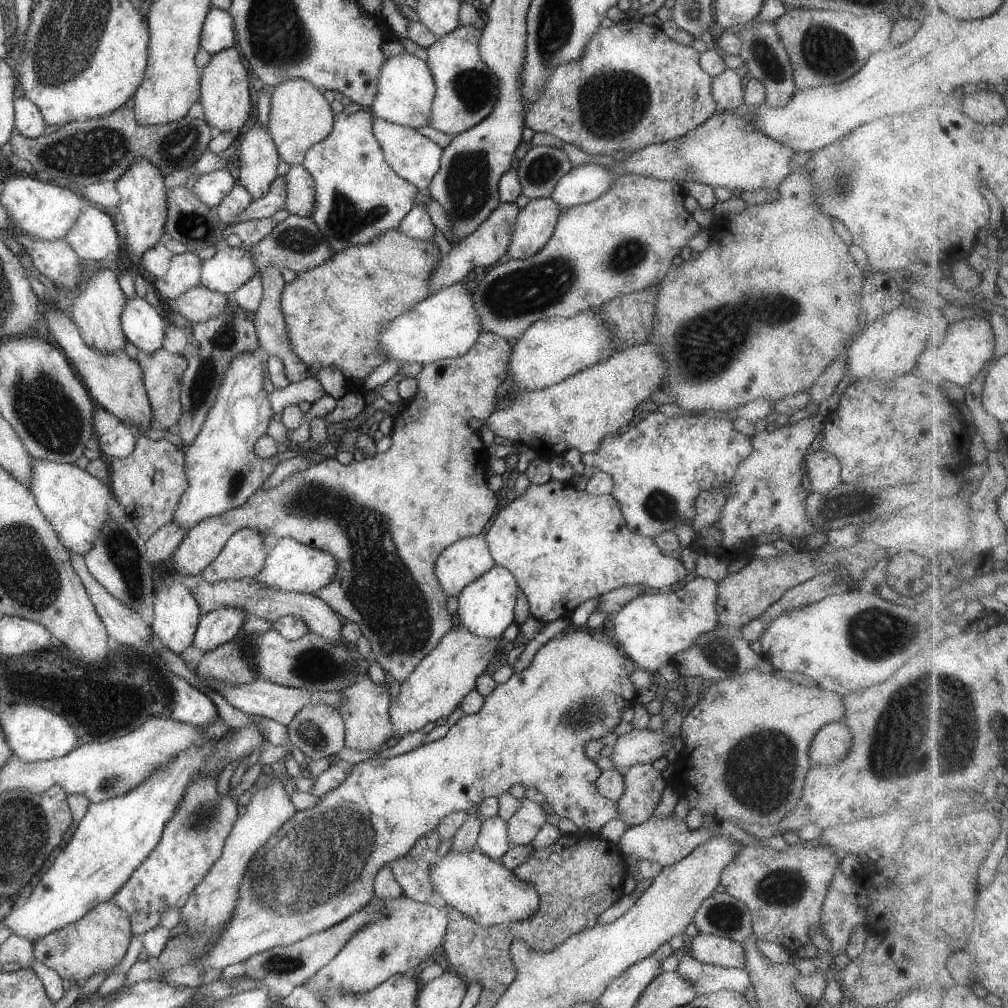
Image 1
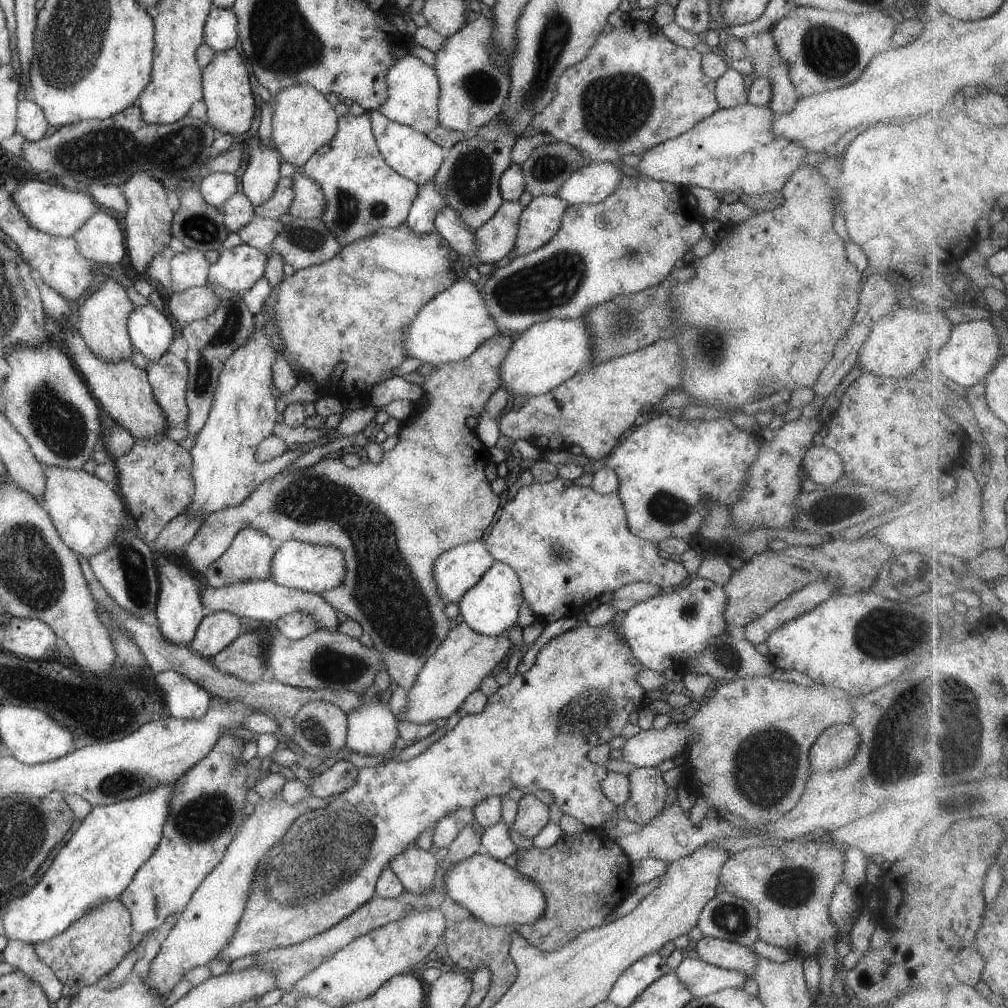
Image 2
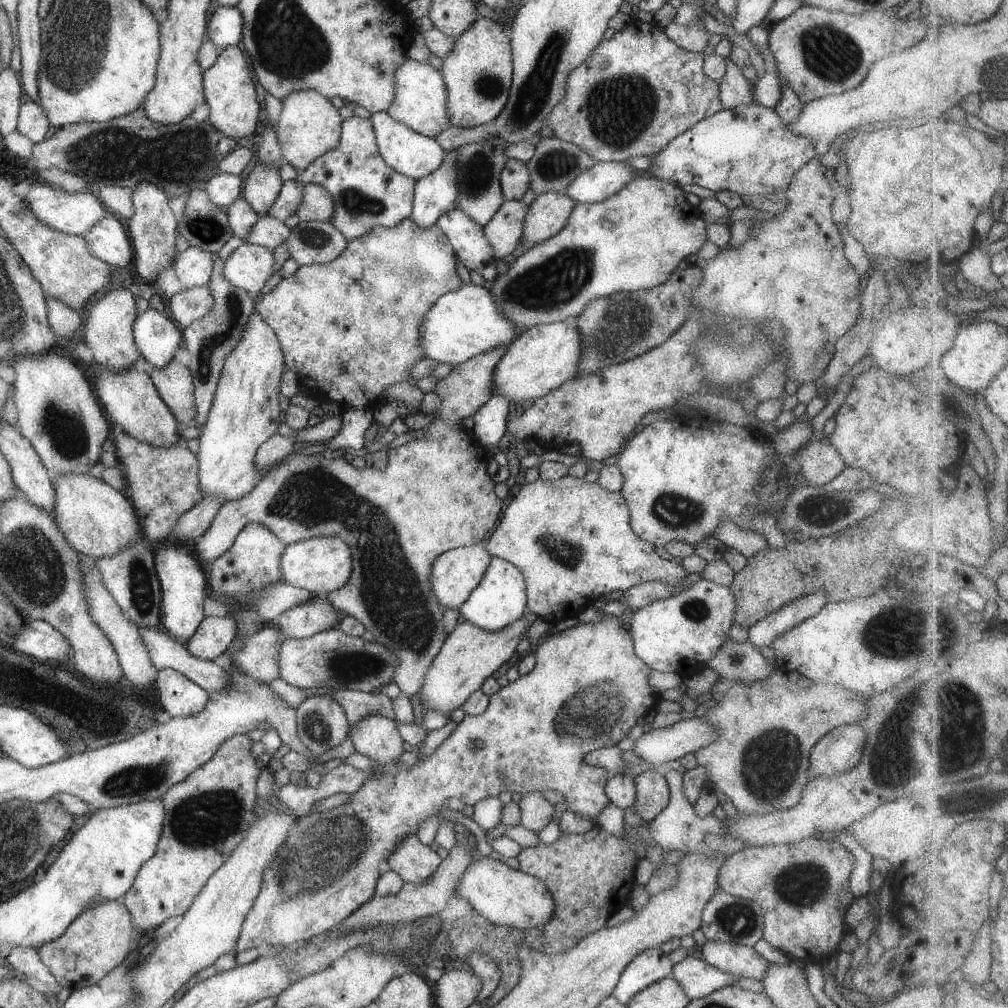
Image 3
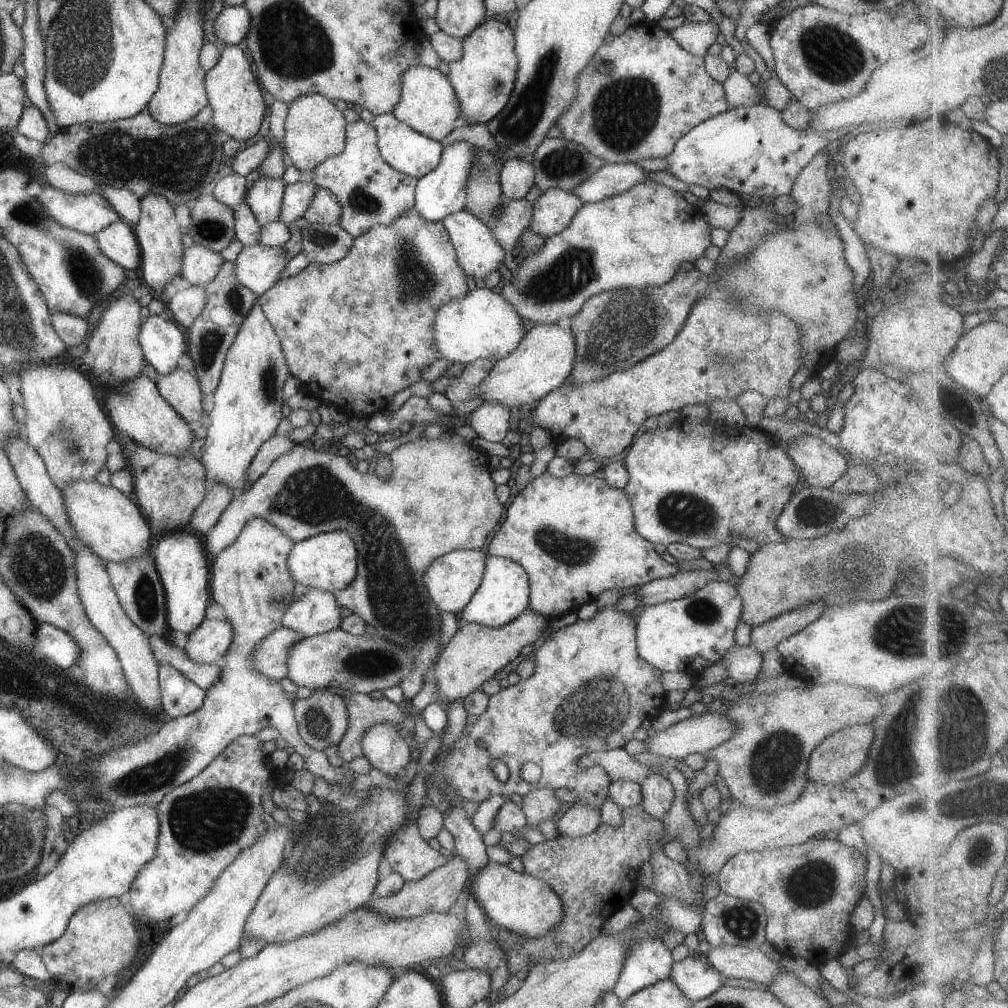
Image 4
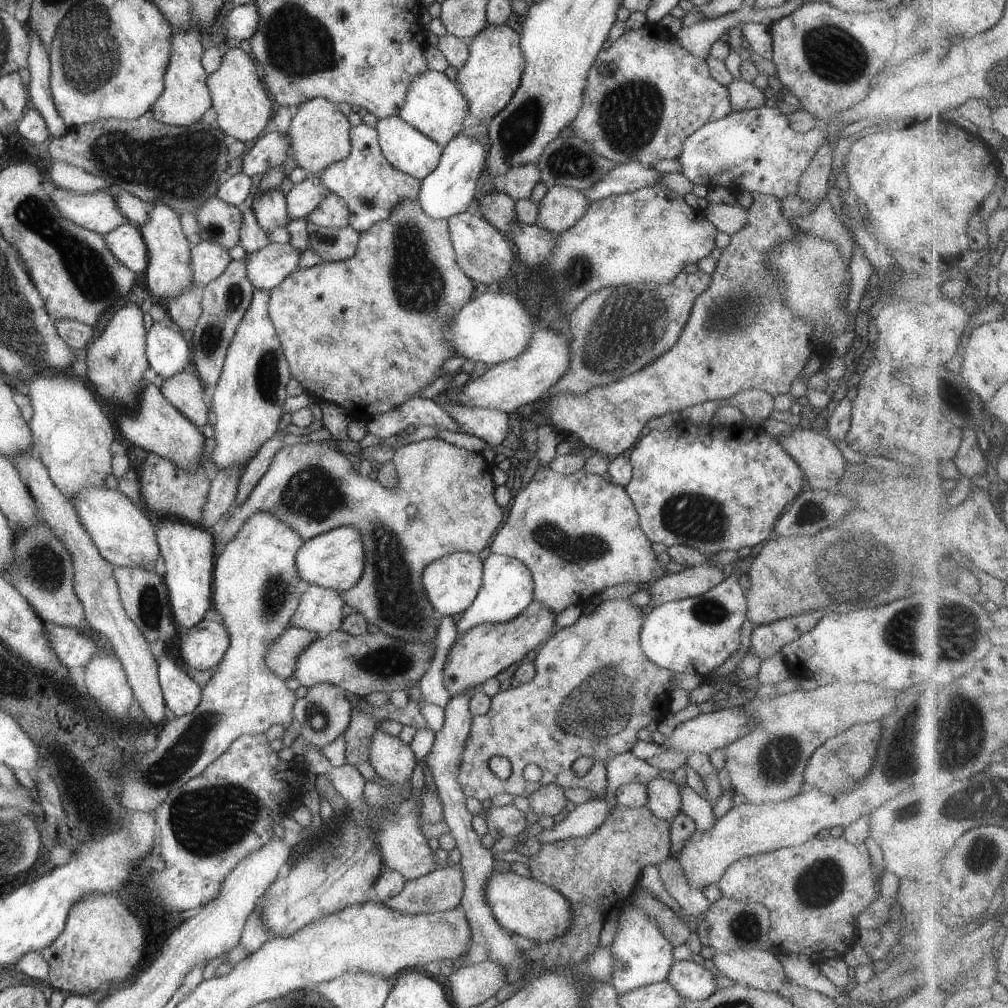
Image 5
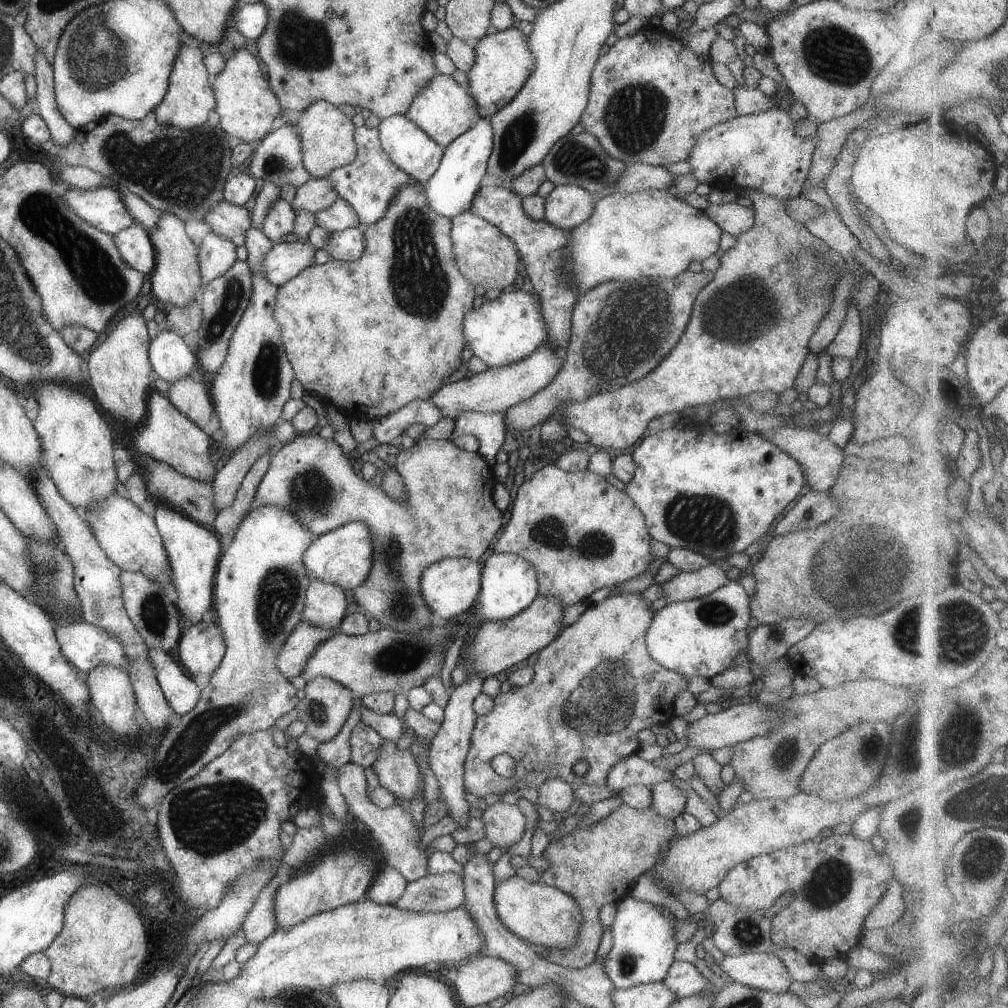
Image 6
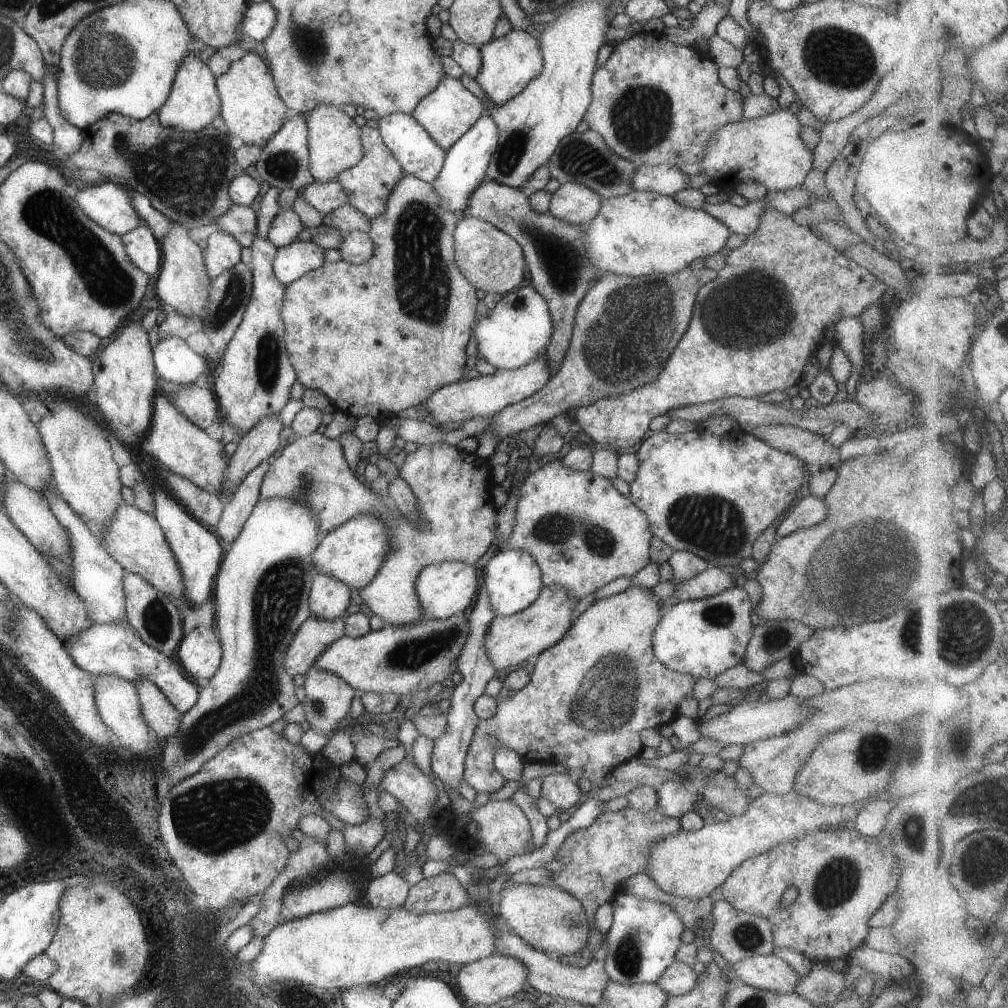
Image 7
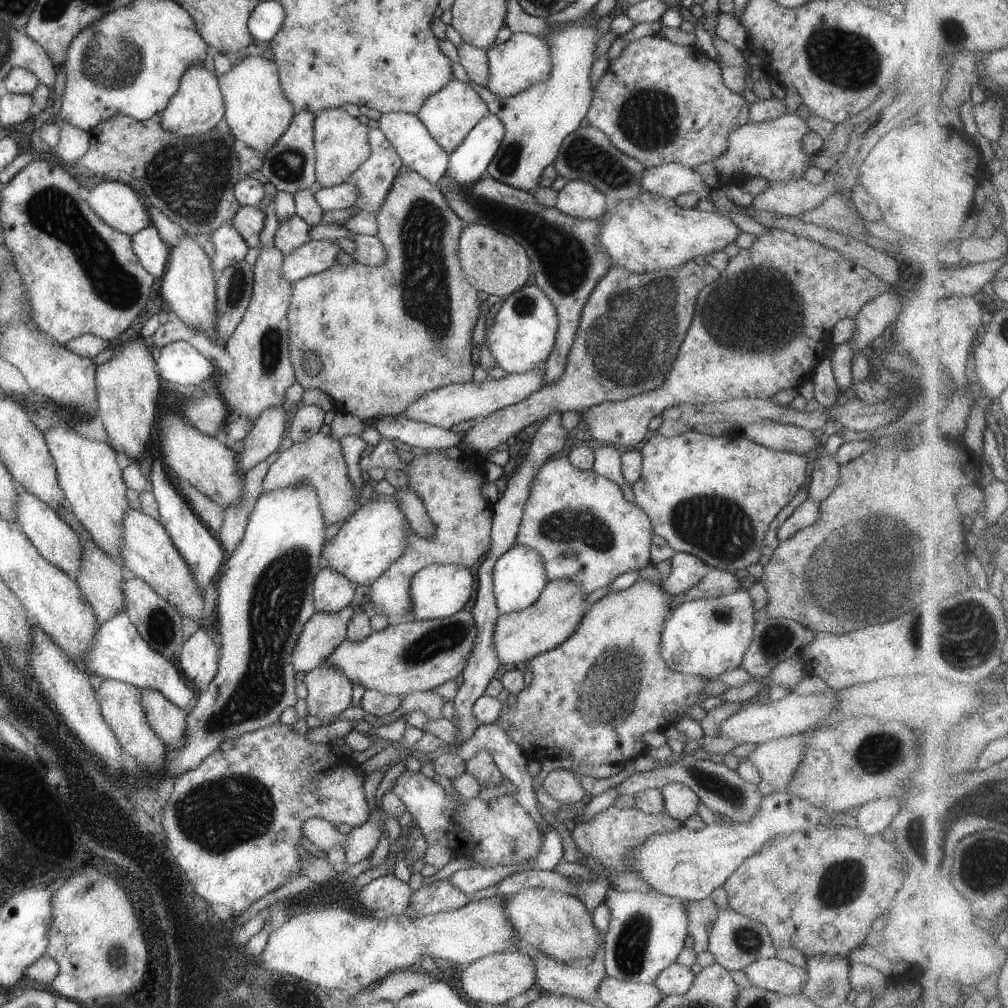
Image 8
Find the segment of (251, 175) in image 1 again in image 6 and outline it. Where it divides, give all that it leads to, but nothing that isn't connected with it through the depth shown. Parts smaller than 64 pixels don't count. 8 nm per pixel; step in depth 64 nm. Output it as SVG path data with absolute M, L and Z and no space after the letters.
M279 198L268 211L263 222L262 232L273 242L284 242L284 236L294 233L297 214L288 201Z

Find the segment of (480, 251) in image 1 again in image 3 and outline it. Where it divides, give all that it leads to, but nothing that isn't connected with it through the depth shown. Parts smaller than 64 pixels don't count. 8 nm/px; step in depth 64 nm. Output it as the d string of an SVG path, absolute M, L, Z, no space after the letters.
M505 200L486 226L483 226L485 238L494 251L494 261L498 258L510 259L510 253L521 241L528 209L529 205L521 200Z

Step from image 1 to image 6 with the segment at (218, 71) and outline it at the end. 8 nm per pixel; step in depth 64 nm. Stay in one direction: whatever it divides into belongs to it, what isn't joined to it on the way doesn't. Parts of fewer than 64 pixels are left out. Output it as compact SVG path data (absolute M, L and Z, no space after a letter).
M237 50L234 57L226 61L224 70L211 78L220 126L230 136L240 138L244 143L258 143L272 128L272 122L281 116L283 108L270 86L269 80L260 68L260 60L248 50Z

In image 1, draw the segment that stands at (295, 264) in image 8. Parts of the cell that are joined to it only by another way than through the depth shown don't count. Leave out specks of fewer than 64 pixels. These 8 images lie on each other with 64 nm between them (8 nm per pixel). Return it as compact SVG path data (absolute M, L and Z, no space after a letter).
M221 244L210 260L201 264L201 286L223 295L234 295L257 273L257 264L248 246Z

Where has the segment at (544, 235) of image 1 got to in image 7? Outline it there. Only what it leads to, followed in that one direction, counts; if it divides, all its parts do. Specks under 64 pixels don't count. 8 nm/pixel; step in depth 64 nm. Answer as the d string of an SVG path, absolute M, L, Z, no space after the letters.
M567 182L553 192L549 214L573 225L586 224L598 214L604 199L577 182Z

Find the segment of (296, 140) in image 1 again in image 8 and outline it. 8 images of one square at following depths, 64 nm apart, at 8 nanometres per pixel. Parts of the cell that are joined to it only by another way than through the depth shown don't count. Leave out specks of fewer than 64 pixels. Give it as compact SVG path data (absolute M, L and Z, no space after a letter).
M342 107L324 109L321 113L316 113L314 126L317 182L324 188L347 182L351 174L371 155L368 142L370 128Z

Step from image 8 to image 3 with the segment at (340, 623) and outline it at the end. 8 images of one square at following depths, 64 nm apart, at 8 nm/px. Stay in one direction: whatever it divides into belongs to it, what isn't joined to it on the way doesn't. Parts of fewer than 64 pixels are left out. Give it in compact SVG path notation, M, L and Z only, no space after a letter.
M276 625L268 626L255 635L246 637L237 645L229 648L226 655L231 657L232 665L238 667L245 675L251 676L253 679L261 683L271 683L274 679L280 677L279 659L280 645L286 638L281 628Z

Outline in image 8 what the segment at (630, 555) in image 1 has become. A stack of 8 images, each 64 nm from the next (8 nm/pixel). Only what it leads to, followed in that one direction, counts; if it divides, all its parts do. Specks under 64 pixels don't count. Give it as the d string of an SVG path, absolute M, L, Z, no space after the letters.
M566 456L560 458L554 458L554 460L547 460L541 467L540 470L535 474L534 480L532 481L528 500L524 505L523 517L519 526L519 531L515 540L515 544L523 544L528 548L533 548L541 554L541 558L545 564L545 571L547 572L547 580L551 581L554 579L568 579L573 583L578 583L585 592L589 595L592 591L606 585L610 585L617 576L625 572L632 570L638 570L645 568L650 560L650 541L653 535L653 526L649 516L636 504L629 502L624 498L622 489L611 480L596 474L592 471L583 471L576 468Z

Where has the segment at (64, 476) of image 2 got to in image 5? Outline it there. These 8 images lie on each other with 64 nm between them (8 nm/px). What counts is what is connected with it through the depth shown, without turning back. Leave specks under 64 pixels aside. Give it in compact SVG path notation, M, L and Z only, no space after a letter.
M86 487L72 497L72 504L85 531L92 537L95 547L109 563L116 567L155 570L160 557L155 520L144 514L129 496L106 487Z

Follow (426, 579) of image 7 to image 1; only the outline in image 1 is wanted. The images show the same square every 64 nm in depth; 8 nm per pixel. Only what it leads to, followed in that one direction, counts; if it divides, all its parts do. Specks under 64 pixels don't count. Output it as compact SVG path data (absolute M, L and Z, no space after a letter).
M484 534L458 539L445 548L435 562L435 573L447 596L458 596L462 589L496 565Z

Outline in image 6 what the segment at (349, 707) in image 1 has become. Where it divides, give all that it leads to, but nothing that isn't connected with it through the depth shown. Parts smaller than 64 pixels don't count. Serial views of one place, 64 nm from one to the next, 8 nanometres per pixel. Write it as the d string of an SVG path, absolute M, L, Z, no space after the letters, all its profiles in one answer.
M385 740L372 766L378 775L379 785L387 788L392 794L395 794L396 798L402 803L411 804L409 802L413 798L420 796L424 798L423 775L420 773L416 759L410 749L400 751L396 748L396 743Z

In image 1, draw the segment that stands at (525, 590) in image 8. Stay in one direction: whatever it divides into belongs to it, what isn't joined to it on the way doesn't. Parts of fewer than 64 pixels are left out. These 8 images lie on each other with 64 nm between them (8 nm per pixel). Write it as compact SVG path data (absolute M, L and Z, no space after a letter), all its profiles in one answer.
M494 565L488 572L467 584L457 596L458 620L461 625L477 637L498 639L504 630L514 623L514 606L518 598L518 581L507 568Z

